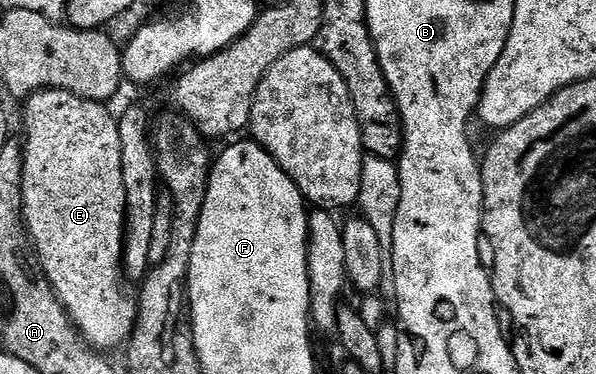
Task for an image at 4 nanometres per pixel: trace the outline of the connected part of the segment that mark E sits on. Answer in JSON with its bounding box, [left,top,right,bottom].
[23,91,136,353]

